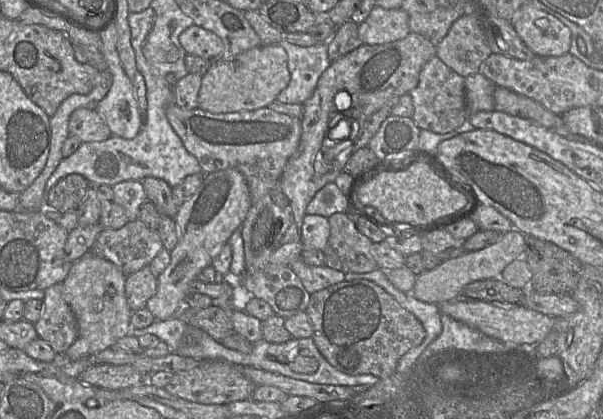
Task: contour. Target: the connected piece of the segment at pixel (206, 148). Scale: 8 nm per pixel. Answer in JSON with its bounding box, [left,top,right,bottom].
[166,104,302,206]

